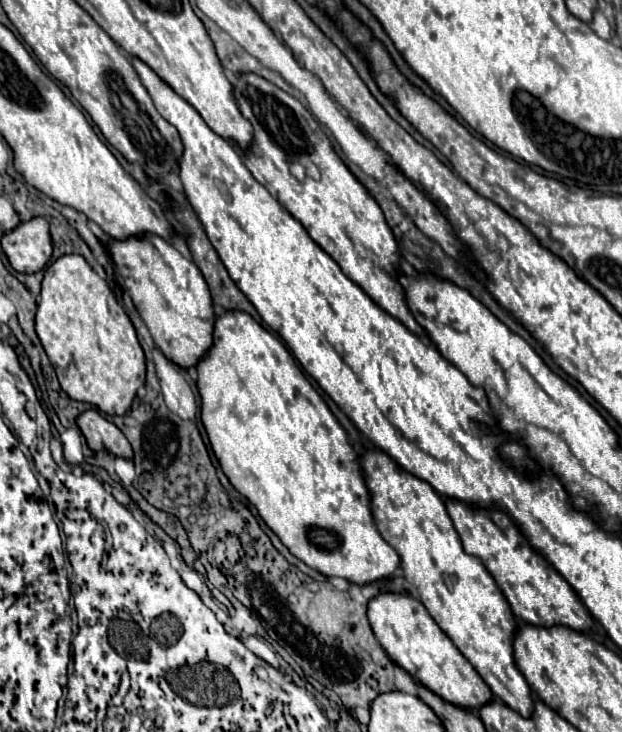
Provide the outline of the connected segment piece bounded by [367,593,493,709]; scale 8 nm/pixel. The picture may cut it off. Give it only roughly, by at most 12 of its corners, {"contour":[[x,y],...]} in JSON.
{"contour":[[379,593],[367,617],[385,653],[467,709],[491,689],[409,593]]}

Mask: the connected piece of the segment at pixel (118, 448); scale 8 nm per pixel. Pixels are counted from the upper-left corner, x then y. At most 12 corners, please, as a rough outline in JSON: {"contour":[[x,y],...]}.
{"contour":[[97,409],[77,417],[91,451],[133,459],[127,437]]}

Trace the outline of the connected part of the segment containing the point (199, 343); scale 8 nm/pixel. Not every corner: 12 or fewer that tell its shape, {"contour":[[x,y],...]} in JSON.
{"contour":[[159,235],[107,253],[163,355],[197,365],[213,301]]}

